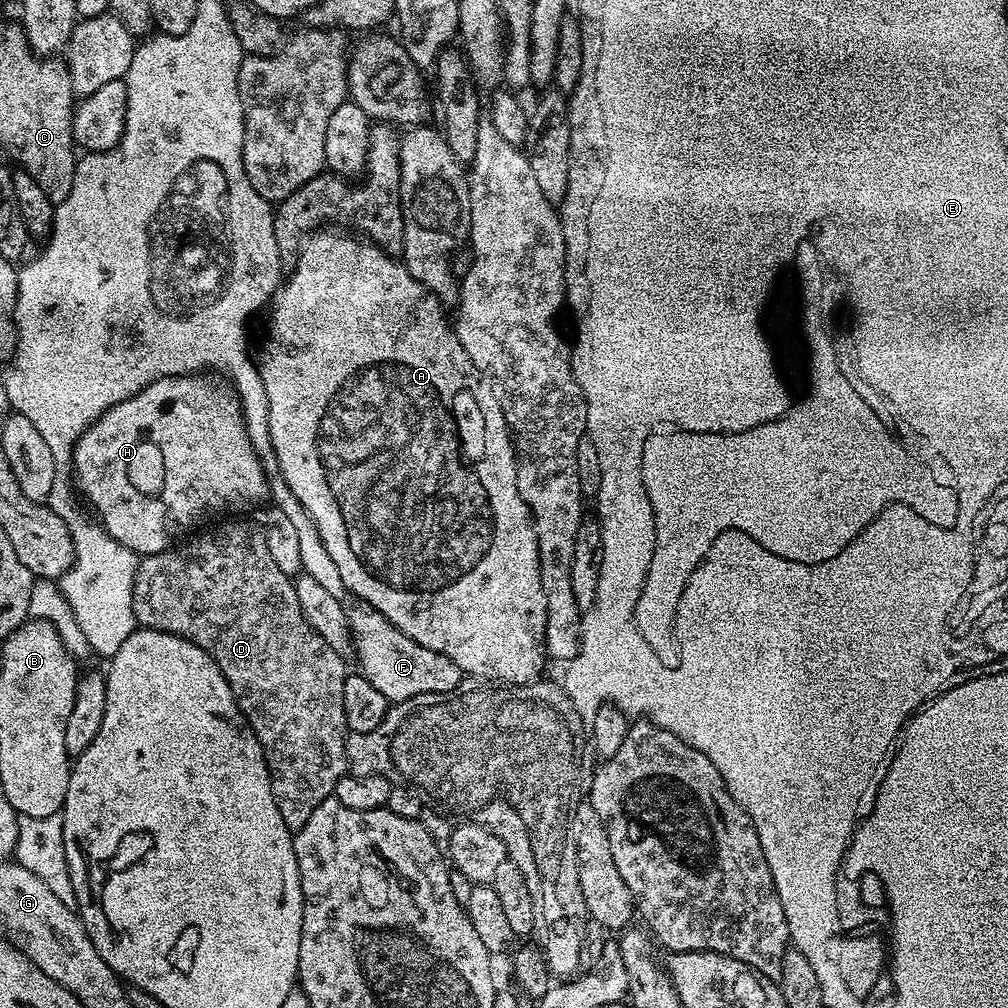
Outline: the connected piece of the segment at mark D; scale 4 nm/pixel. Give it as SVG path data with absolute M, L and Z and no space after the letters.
M248 518L229 520L232 520L229 524L218 525L216 532L204 532L181 548L169 547L137 563L132 587L134 618L139 627L180 636L214 658L241 714L248 712L246 718L252 716L250 727L256 724L253 730L264 748L278 814L282 814L282 822L295 834L306 826L310 814L318 810L321 802L335 793L338 778L349 771L346 754L349 730L342 706L346 660L328 647L314 626L306 622L302 606L298 606L295 583L270 558L263 527L251 524Z

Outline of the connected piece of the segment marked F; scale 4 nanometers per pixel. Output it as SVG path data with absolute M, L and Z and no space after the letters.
M353 611L350 616L354 657L360 663L359 675L365 676L374 690L382 690L382 694L390 702L399 702L418 694L449 692L458 687L462 673L460 667L450 662L448 656L426 650L426 646L402 634L402 630L395 628L380 612L363 611Z

